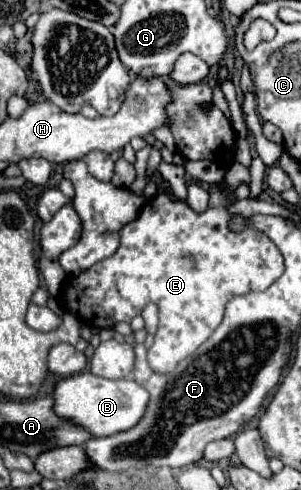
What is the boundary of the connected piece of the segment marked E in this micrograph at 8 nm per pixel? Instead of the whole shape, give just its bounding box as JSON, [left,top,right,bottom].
[62,172,284,372]

